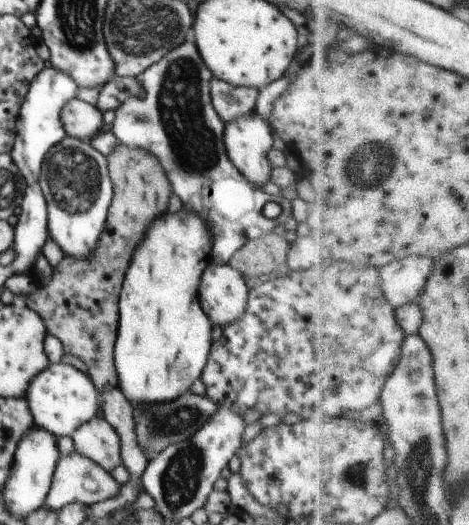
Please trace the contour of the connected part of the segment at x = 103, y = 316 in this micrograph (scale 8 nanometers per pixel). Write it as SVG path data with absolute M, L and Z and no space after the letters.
M120 143L107 155L107 168L113 183L113 198L108 210L105 228L101 233L93 255L86 260L75 260L64 256L60 264L53 268L52 279L41 285L35 293L26 298L28 308L35 311L45 323L47 333L60 339L65 353L79 357L88 367L88 375L94 382L99 393L119 387L119 379L115 368L113 351L117 340L119 324L119 297L123 279L128 269L134 250L144 237L148 223L152 219L166 213L172 187L166 175L166 170L158 158L144 148L128 147Z

